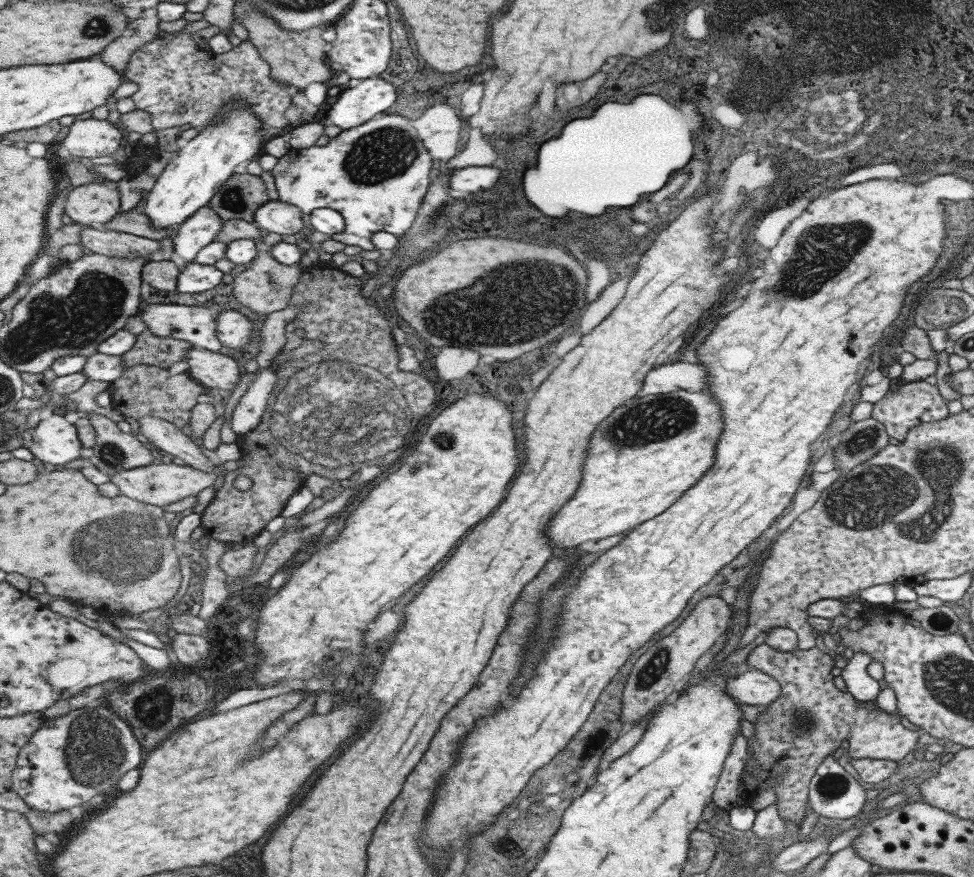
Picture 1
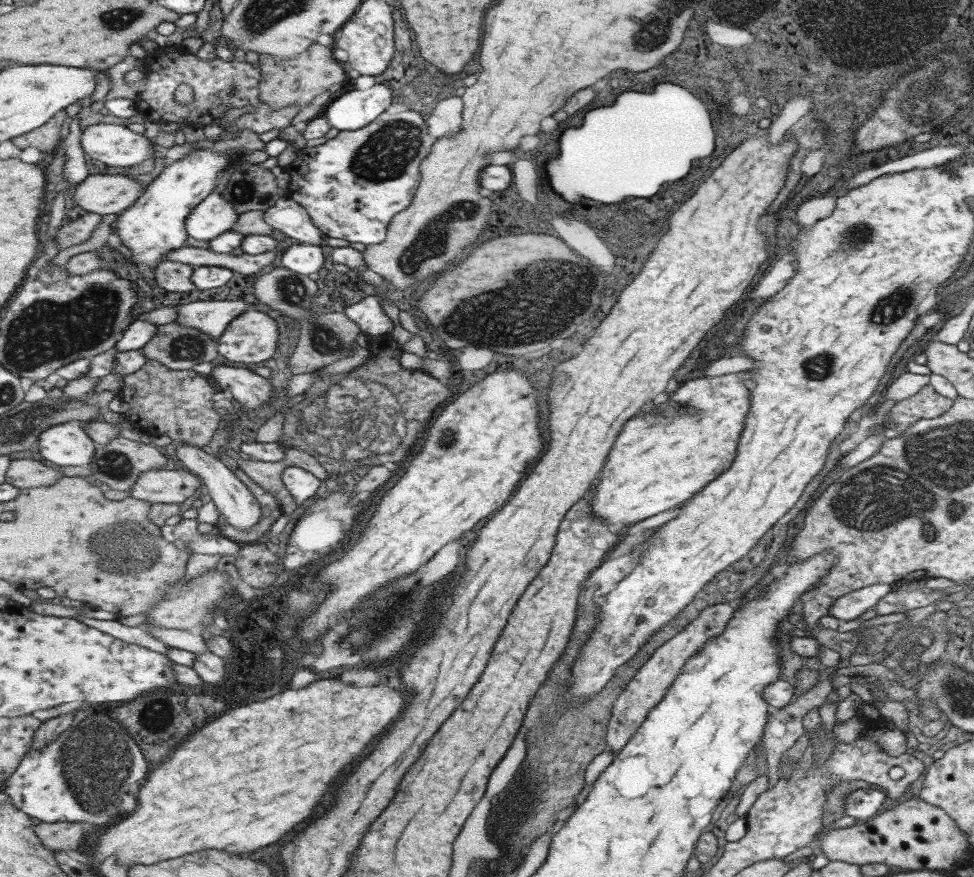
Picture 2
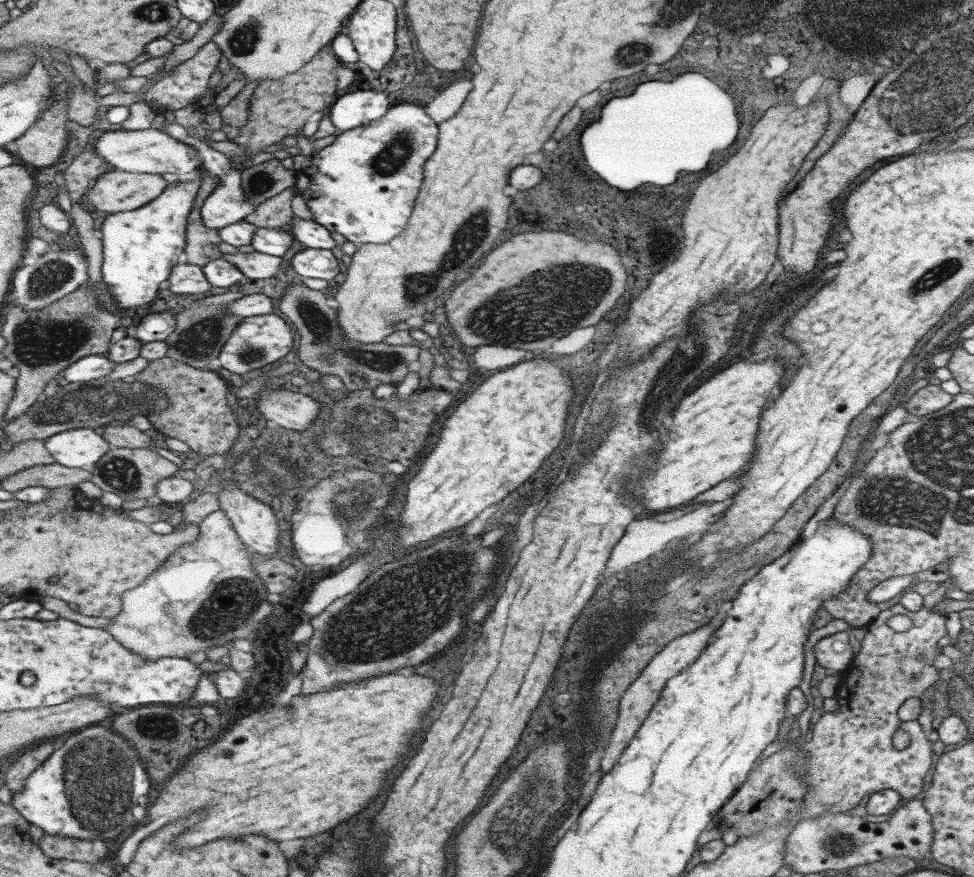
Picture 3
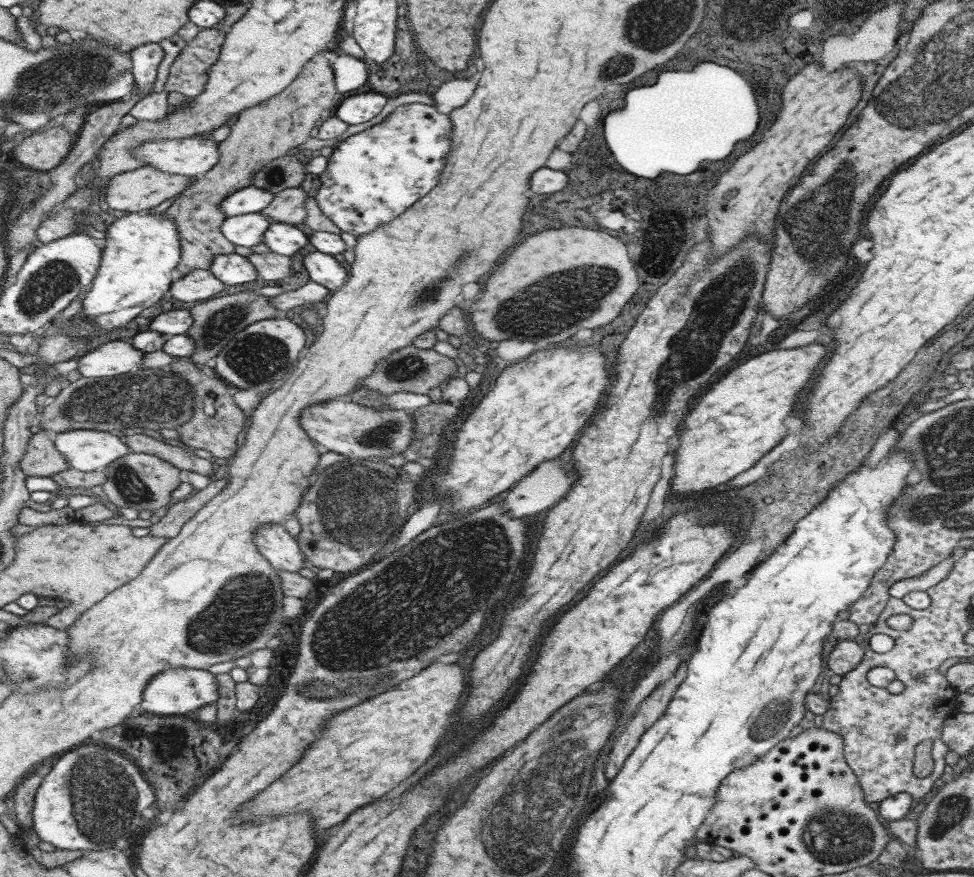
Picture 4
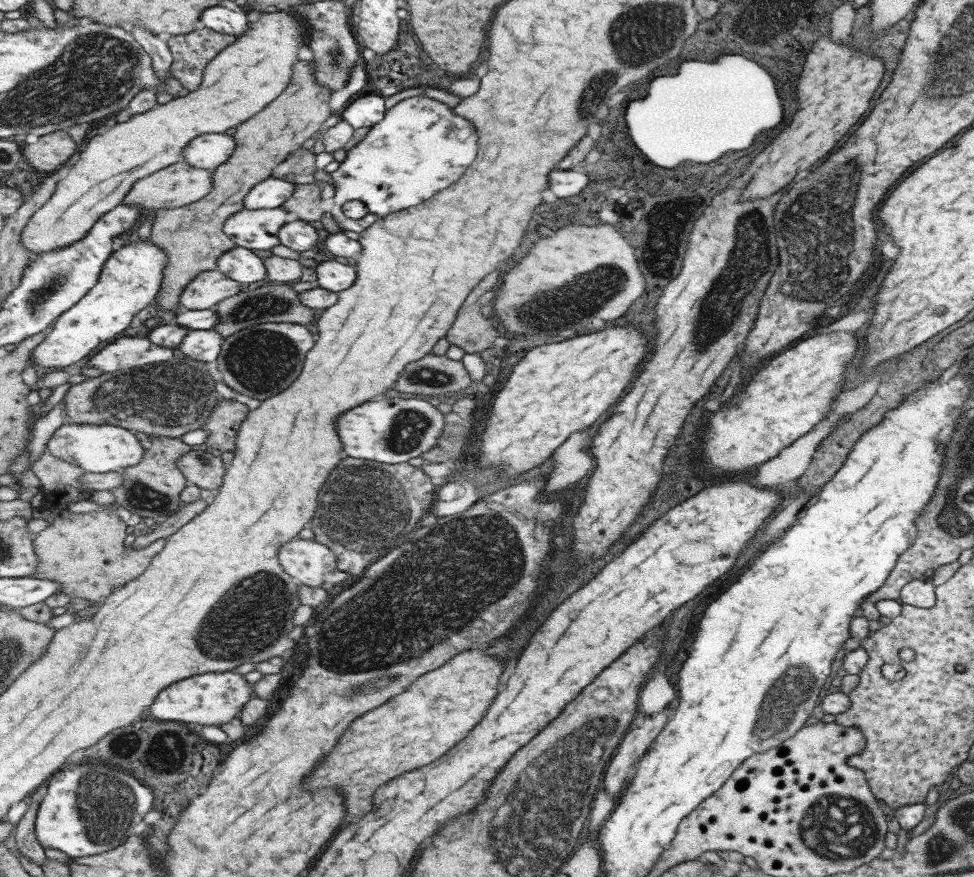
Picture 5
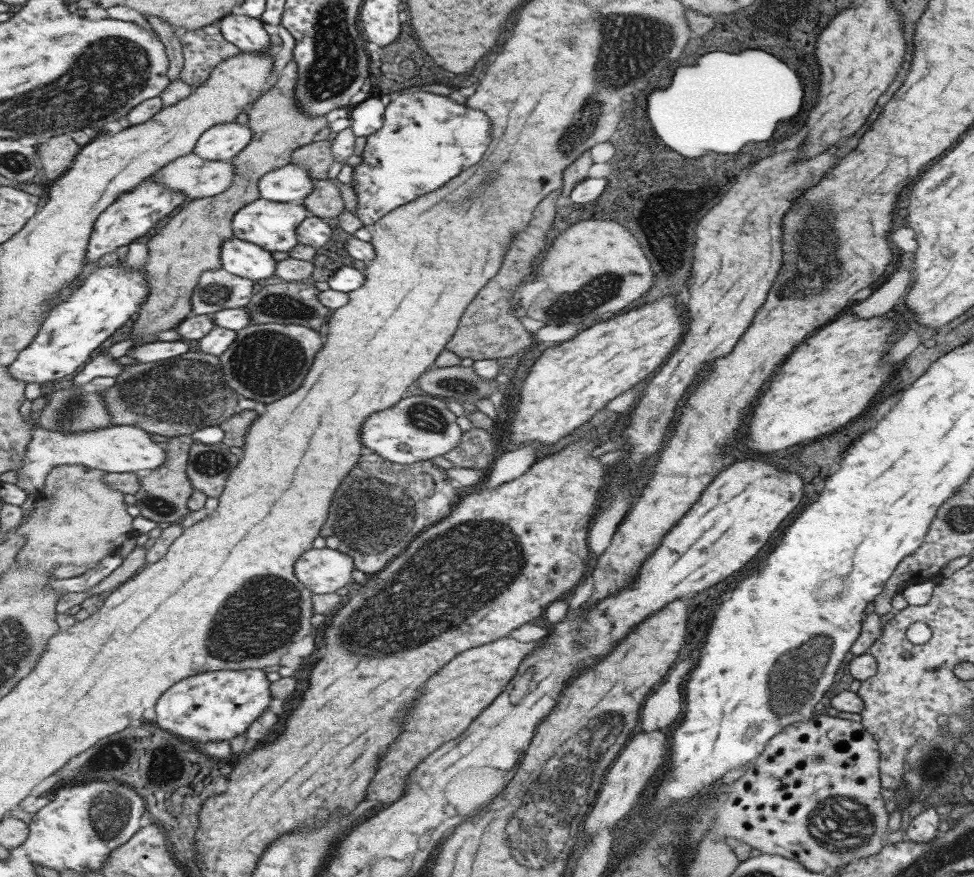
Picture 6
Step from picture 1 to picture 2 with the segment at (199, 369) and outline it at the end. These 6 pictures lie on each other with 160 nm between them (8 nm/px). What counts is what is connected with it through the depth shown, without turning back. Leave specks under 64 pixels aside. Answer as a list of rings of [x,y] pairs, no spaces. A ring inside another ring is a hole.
[[[217,365],[209,374],[219,390],[227,390],[245,409],[261,408],[275,398],[271,382],[243,366]]]

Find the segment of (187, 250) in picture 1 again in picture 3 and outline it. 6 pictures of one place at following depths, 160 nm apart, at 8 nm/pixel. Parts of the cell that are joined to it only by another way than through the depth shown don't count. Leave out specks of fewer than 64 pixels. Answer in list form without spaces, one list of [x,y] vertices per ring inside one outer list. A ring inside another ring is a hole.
[[[165,120],[163,123],[163,130],[169,133],[173,138],[195,146],[204,159],[203,168],[210,174],[215,174],[220,178],[218,187],[208,196],[208,200],[205,202],[202,209],[202,219],[206,226],[209,228],[219,228],[220,230],[226,226],[245,220],[246,216],[253,214],[253,212],[257,210],[257,207],[251,202],[251,199],[244,194],[244,188],[242,187],[242,172],[238,171],[232,165],[229,157],[227,158],[223,152],[211,148],[211,146],[209,146],[206,141],[203,141],[203,139],[189,136],[187,128],[183,127],[183,125],[179,125],[177,122]]]

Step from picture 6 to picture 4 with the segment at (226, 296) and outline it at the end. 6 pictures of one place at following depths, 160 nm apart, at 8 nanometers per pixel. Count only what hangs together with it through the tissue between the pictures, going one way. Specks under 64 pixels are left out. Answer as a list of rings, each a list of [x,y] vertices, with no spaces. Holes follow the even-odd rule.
[[[197,269],[183,277],[178,277],[170,288],[175,299],[192,304],[211,300],[223,290],[225,283],[207,269]]]

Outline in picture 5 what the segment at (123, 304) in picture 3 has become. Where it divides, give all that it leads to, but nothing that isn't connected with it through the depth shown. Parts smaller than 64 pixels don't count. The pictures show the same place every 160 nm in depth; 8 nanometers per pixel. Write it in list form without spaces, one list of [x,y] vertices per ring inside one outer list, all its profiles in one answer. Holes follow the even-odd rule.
[[[150,238],[137,239],[117,249],[103,267],[98,283],[53,324],[51,335],[32,350],[30,364],[38,370],[63,370],[87,358],[97,344],[107,342],[127,330],[133,318],[153,304],[153,300],[162,292],[168,262],[170,258],[166,250]]]

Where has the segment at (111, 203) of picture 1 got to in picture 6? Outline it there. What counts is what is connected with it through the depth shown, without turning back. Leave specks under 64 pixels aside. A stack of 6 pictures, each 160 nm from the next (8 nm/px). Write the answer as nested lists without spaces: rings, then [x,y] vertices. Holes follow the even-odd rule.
[[[194,152],[167,164],[156,172],[154,178],[162,182],[167,188],[184,192],[190,200],[212,197],[225,192],[233,182],[236,168],[232,161],[205,160]]]

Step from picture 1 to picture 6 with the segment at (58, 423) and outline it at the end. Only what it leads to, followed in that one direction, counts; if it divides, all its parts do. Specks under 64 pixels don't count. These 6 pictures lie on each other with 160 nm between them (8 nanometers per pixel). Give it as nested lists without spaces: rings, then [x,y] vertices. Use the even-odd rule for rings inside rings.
[[[111,425],[107,428],[100,428],[92,431],[79,431],[74,433],[66,433],[56,431],[55,429],[46,429],[36,427],[34,430],[34,439],[30,442],[28,455],[24,461],[23,468],[17,471],[17,482],[15,483],[23,491],[29,494],[38,491],[41,492],[45,486],[45,476],[59,464],[82,464],[89,468],[98,468],[108,472],[117,473],[137,473],[154,471],[162,466],[167,458],[167,453],[161,444],[155,442],[149,432],[143,428],[137,428],[129,425]]]

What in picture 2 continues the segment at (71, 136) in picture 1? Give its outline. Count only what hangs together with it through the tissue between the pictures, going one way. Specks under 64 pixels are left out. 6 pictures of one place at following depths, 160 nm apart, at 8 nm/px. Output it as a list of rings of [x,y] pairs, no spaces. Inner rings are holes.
[[[95,124],[82,131],[81,146],[95,162],[114,167],[141,164],[163,156],[163,149],[143,133],[130,130],[127,125]]]

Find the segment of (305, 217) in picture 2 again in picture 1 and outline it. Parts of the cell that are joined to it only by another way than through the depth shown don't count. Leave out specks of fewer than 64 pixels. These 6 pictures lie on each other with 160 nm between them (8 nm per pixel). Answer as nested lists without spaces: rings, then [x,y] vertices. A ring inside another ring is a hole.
[[[271,201],[257,210],[254,220],[268,232],[293,235],[307,226],[301,208],[282,201]]]

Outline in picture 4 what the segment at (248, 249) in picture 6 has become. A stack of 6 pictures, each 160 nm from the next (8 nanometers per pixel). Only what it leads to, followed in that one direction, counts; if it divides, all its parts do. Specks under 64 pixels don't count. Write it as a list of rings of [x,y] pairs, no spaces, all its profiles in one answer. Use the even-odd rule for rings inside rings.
[[[236,253],[218,255],[211,265],[210,271],[229,286],[245,284],[245,282],[253,282],[253,280],[261,278],[257,268],[250,261],[250,257]]]

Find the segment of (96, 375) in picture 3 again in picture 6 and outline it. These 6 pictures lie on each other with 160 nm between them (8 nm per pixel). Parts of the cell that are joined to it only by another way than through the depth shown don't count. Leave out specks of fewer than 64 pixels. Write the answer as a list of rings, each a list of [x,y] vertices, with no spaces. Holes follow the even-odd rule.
[[[186,340],[155,341],[135,347],[130,357],[139,363],[152,363],[181,356],[193,349],[195,345]]]

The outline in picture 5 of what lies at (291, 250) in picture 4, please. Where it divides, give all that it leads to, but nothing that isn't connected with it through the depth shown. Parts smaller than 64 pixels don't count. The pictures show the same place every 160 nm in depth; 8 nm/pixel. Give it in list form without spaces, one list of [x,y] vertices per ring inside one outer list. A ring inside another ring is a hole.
[[[297,218],[285,224],[278,235],[283,246],[299,253],[315,248],[325,234],[316,223]]]

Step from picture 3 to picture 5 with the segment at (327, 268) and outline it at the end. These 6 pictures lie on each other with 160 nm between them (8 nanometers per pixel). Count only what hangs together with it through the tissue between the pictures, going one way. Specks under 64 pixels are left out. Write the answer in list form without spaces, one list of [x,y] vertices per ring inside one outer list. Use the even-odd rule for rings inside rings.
[[[335,260],[323,261],[317,268],[317,284],[321,288],[340,293],[351,288],[358,277],[357,267]]]

